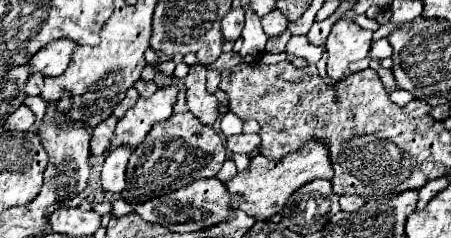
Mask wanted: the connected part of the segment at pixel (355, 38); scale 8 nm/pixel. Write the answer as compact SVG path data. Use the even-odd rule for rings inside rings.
M346 17L336 21L324 45L328 51L328 75L340 79L350 63L368 57L370 43L372 31L362 29L360 25Z

